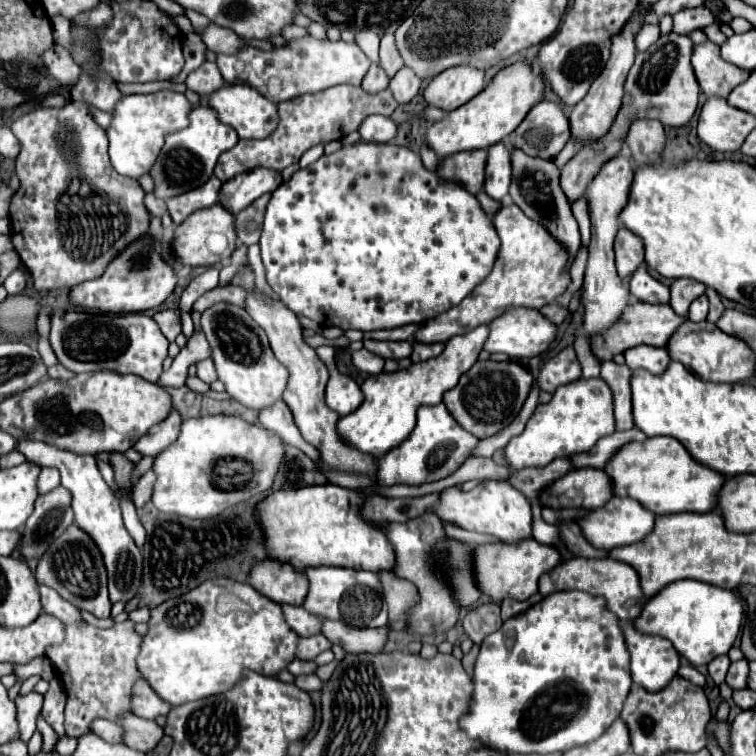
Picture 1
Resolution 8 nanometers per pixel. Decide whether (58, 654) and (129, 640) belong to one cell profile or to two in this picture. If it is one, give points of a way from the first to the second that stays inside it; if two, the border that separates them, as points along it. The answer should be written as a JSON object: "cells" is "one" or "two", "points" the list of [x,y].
{"cells":"one","points":[[78,652],[111,643],[120,637]]}

